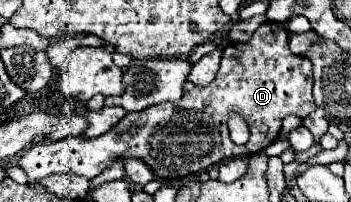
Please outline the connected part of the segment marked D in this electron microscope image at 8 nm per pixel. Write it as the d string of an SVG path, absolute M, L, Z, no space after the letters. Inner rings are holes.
M266 21L264 25L260 25L254 31L254 35L248 43L230 43L222 51L220 69L218 69L214 83L204 85L204 87L194 85L194 83L186 83L184 97L178 103L160 103L160 105L152 105L152 107L138 111L138 113L128 113L118 123L118 127L112 127L106 135L100 135L96 139L74 137L74 139L62 139L62 141L54 141L54 143L42 141L38 145L32 145L32 149L24 151L22 157L18 159L18 165L28 175L28 185L38 185L44 177L62 175L62 173L74 173L74 175L82 175L86 179L92 179L92 177L100 175L104 167L108 167L112 161L116 161L120 157L140 157L140 159L144 159L146 165L150 165L150 169L158 177L178 179L178 177L186 177L190 173L204 171L224 159L230 159L232 155L242 157L242 155L250 155L254 151L264 151L268 145L272 145L278 139L280 127L282 127L282 121L286 115L294 113L298 117L306 117L316 109L314 97L312 97L312 63L304 55L294 55L288 49L288 39L290 39L290 33L286 31L286 27L282 23ZM230 113L236 113L242 119L246 119L248 129L250 129L250 139L246 145L232 143L232 139L228 135Z

